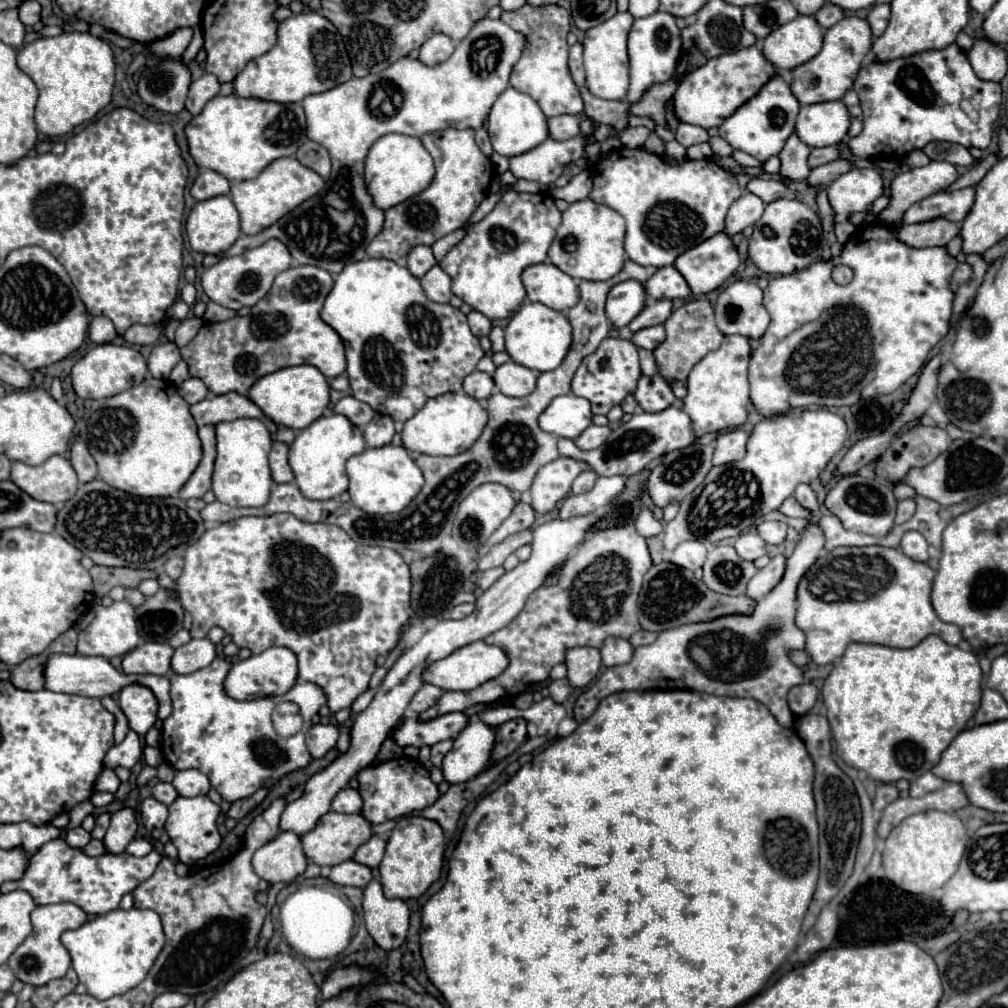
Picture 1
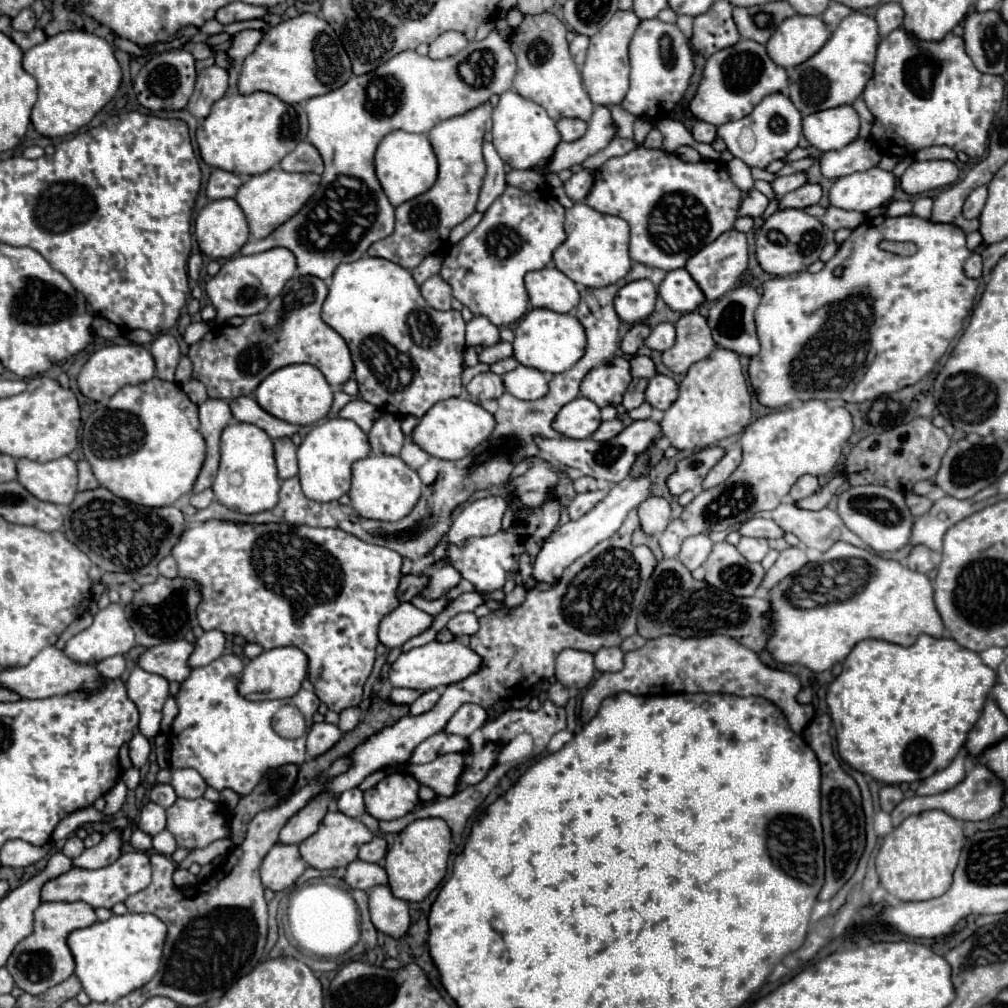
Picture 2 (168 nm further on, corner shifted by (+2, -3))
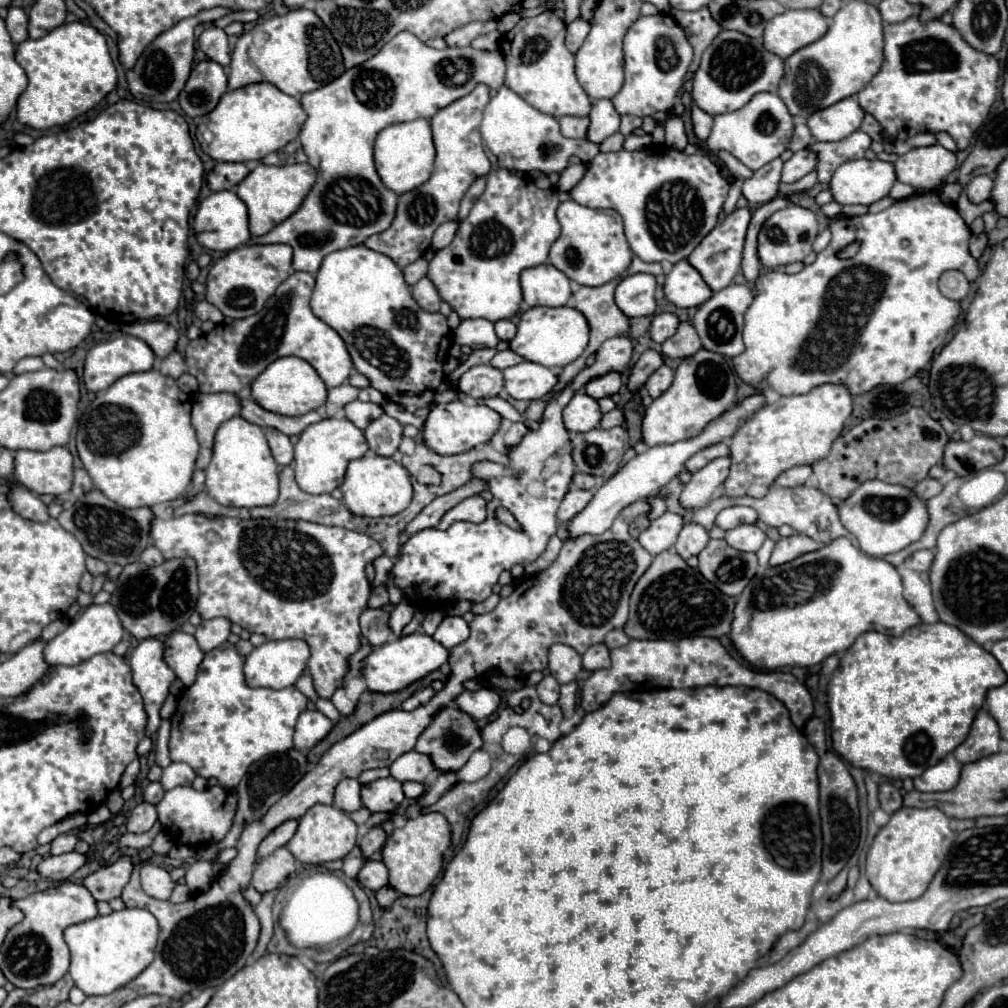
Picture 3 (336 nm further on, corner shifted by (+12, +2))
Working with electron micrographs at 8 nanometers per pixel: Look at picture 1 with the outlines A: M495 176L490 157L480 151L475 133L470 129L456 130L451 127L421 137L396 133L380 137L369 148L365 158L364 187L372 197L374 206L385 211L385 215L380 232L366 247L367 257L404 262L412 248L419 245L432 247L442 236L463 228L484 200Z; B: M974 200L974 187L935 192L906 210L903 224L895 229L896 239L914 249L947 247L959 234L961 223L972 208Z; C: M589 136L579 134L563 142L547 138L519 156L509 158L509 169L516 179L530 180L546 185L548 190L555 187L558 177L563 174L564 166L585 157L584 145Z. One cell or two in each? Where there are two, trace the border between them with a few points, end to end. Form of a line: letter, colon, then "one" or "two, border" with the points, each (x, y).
A: two, border (419, 137), (432, 158), (434, 175), (421, 191), (385, 211)
B: two, border (903, 223), (919, 223), (936, 217), (943, 217), (949, 221), (960, 223)
C: one

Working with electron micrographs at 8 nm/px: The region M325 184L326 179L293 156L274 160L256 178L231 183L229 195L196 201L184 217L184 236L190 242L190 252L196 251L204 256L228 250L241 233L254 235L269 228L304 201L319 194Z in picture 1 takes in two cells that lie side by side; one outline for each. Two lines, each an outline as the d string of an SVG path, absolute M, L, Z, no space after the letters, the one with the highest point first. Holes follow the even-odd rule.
M293 156L274 160L256 178L231 183L229 195L238 210L241 233L254 235L269 228L304 201L319 194L325 184L326 179Z
M230 195L214 196L208 200L196 201L192 210L184 217L184 236L188 238L190 252L217 255L232 247L241 235L240 219Z

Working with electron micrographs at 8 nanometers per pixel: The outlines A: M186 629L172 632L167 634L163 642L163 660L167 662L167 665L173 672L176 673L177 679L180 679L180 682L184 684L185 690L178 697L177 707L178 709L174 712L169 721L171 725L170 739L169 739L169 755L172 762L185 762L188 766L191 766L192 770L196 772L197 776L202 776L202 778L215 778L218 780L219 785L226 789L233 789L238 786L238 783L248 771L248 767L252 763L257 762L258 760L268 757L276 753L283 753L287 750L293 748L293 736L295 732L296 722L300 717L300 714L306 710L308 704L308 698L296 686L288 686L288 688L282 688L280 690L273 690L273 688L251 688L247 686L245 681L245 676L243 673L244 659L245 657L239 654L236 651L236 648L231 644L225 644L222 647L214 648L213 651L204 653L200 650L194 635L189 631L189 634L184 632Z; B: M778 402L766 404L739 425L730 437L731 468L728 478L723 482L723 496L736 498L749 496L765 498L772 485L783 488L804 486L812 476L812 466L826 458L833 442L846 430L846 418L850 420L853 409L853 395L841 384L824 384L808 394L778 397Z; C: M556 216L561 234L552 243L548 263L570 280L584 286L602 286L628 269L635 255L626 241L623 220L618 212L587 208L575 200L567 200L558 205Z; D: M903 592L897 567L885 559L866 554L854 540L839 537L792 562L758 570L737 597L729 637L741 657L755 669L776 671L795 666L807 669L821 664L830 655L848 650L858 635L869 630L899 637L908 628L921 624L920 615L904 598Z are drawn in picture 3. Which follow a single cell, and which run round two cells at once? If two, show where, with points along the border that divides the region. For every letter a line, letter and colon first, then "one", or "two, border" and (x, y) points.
A: two, border (205, 653), (196, 670), (194, 681), (185, 687)
B: two, border (811, 467), (807, 464), (790, 467), (774, 481), (775, 484)
C: one
D: one

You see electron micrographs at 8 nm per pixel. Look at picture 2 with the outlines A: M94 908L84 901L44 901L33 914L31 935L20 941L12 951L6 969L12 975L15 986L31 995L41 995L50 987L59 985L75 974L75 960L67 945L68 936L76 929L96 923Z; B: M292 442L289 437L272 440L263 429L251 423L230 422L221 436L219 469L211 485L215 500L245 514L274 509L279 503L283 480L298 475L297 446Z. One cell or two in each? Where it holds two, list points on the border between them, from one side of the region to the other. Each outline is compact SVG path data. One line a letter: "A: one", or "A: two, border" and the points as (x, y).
A: one
B: two, border (273, 440), (272, 445), (277, 475), (282, 480)

